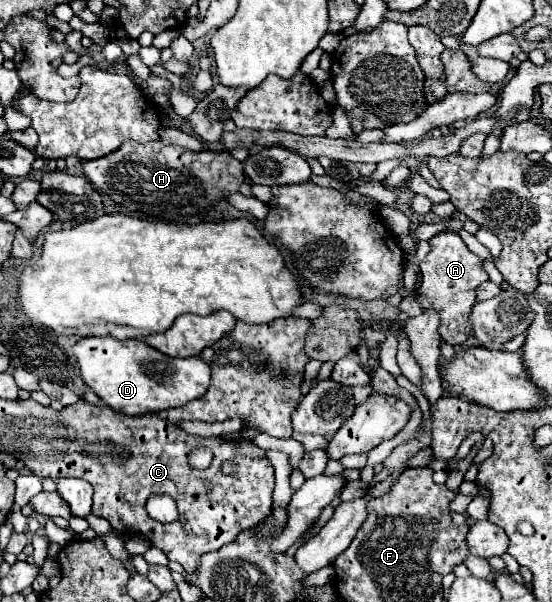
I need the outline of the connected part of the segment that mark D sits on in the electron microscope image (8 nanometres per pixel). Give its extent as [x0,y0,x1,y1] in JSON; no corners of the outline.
[73,336,211,416]

